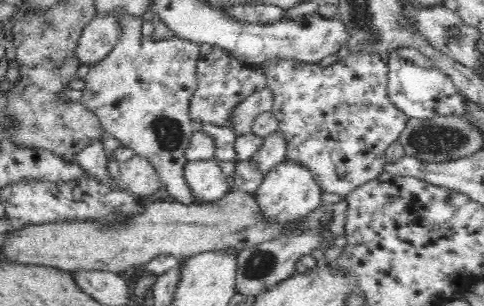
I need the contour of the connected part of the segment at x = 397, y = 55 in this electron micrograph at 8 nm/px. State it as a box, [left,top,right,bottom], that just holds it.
[387,47,463,118]

